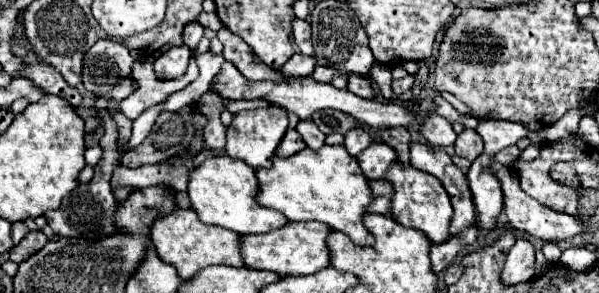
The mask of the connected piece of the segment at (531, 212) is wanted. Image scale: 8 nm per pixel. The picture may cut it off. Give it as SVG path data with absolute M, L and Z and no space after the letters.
M491 162L489 164L491 172L499 178L501 182L501 192L503 192L503 208L505 208L505 214L507 214L507 220L509 220L509 226L513 230L519 230L519 232L527 232L539 240L545 240L545 242L559 242L559 240L567 240L571 236L577 236L583 232L583 222L573 218L573 216L567 216L567 214L557 214L555 210L549 210L545 206L541 206L537 200L533 200L531 196L527 196L521 188L519 188L519 182L517 182L517 176L515 172L509 168L509 166L503 166L499 162Z

